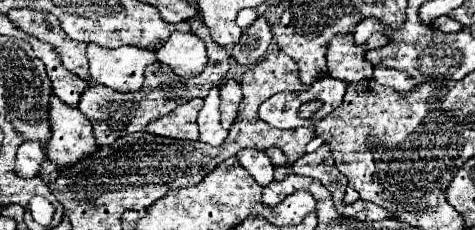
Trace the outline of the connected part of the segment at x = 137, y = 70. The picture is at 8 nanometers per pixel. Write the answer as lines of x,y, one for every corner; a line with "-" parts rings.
89,44
91,82
99,82
119,92
137,92
143,84
145,66
153,62
157,62
155,52
137,46
103,50
101,46

